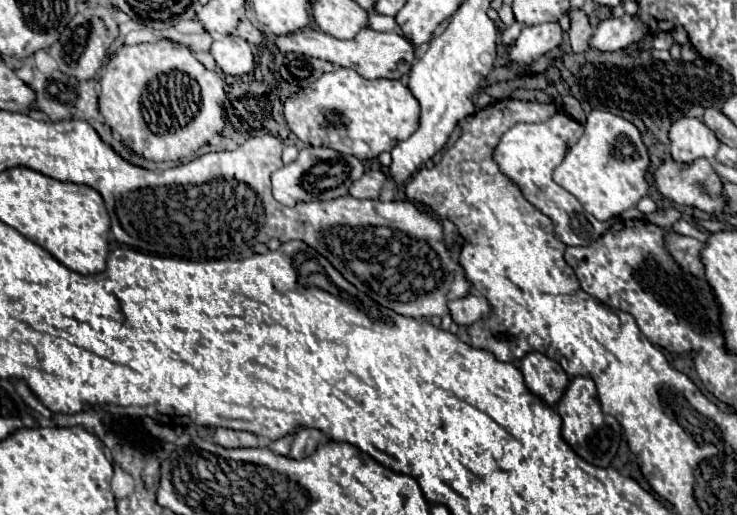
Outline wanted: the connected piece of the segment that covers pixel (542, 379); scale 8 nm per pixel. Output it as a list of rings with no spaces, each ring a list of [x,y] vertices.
[[[536,351],[528,353],[520,361],[520,369],[524,373],[524,381],[528,389],[550,407],[558,403],[558,399],[564,395],[564,389],[568,387],[570,381],[564,369],[556,361]]]

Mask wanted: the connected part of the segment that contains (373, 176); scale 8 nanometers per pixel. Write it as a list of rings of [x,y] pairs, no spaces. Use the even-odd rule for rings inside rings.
[[[366,171],[350,189],[350,195],[356,199],[380,199],[384,189],[386,175],[382,171]]]

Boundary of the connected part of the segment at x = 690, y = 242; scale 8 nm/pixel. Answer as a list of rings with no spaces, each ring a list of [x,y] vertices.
[[[668,233],[668,251],[672,253],[674,261],[686,269],[692,275],[704,277],[704,263],[700,261],[700,249],[704,249],[704,243],[694,237],[684,237],[678,233]]]

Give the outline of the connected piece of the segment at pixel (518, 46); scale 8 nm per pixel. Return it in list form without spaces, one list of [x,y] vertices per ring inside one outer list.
[[[542,23],[524,27],[520,37],[508,49],[508,65],[532,65],[538,57],[562,43],[562,29],[558,23]]]

